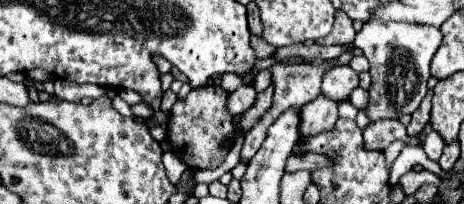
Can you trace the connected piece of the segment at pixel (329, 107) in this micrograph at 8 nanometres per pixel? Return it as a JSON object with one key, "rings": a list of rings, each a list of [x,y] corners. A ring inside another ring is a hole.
{"rings":[[[319,95],[319,99],[313,99],[311,103],[303,105],[299,111],[299,141],[293,149],[295,157],[305,157],[301,141],[307,141],[311,135],[319,135],[323,131],[331,131],[337,123],[337,101],[327,99],[325,95]]]}

